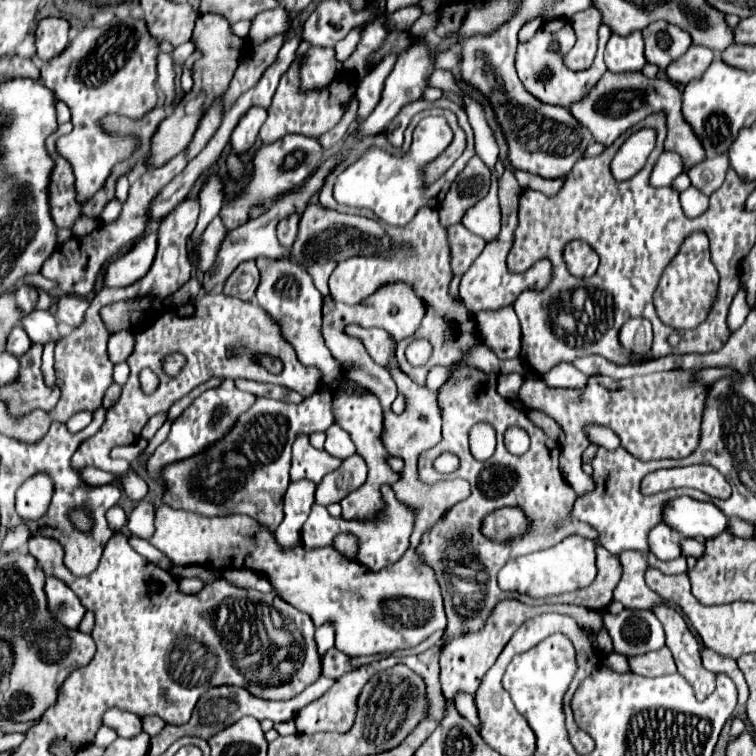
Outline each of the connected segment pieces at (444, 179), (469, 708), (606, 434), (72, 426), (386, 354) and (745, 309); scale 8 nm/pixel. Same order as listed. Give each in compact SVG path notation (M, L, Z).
M419 98L419 100L407 104L407 106L403 106L399 110L399 116L395 116L395 120L387 126L387 136L389 136L391 144L401 144L403 132L409 126L411 118L417 112L423 112L427 108L449 108L449 110L453 110L457 114L459 126L467 132L467 150L463 152L463 156L441 178L437 178L433 184L425 184L425 166L429 162L433 162L453 140L453 130L449 128L449 124L447 124L447 120L443 116L427 116L413 130L413 144L405 154L393 156L393 154L389 154L387 150L383 150L379 146L371 146L369 150L365 150L361 154L361 158L357 158L353 164L349 164L337 176L337 182L335 182L335 188L333 188L333 196L335 196L335 200L339 204L357 206L357 208L369 208L383 222L393 224L393 226L405 226L417 214L417 210L423 208L423 206L429 206L429 208L439 208L441 206L451 182L465 168L465 164L471 160L471 156L475 156L473 130L469 126L465 110L459 104L451 102L449 98L441 98L441 100L435 100L435 102L427 102L427 100Z
M459 694L457 698L455 698L455 708L457 708L457 712L467 720L467 722L471 722L477 730L481 728L481 720L479 720L479 716L477 716L477 706L475 706L475 702L473 702L473 698L467 694Z
M593 426L593 428L589 430L589 434L591 434L593 444L599 440L599 446L603 446L603 448L607 448L607 450L615 450L615 448L619 448L619 446L621 446L619 436L615 436L615 434L613 434L609 428Z
M79 412L79 414L75 414L75 416L71 416L69 418L69 422L67 422L67 428L69 428L69 432L81 432L83 428L87 428L89 424L91 424L91 418L93 418L93 414L91 412Z
M349 324L347 326L347 334L359 338L367 350L367 354L383 368L387 368L389 358L393 356L395 350L395 342L391 340L391 336L381 330L381 328L361 328L357 324Z
M741 288L741 290L737 292L737 296L733 298L733 302L731 302L731 308L729 308L729 316L727 316L729 330L731 330L731 332L739 330L739 328L743 326L747 314L749 314L749 306L747 306L747 302L745 302L745 290Z

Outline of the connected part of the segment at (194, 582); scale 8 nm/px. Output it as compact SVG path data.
M181 578L179 579L179 588L185 594L196 594L204 587L199 578Z

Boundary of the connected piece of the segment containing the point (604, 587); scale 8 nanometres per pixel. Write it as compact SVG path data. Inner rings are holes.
M597 544L597 578L593 580L591 586L583 588L577 592L577 604L587 606L587 608L597 608L605 610L611 604L611 594L621 578L621 562L619 556L607 552L601 544ZM585 600L585 604L583 604Z

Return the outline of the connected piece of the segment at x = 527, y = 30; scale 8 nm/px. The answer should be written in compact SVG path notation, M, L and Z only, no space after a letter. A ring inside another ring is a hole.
M535 18L535 20L527 22L527 24L521 28L521 32L519 32L519 42L527 42L527 40L531 40L531 38L533 38L533 34L539 30L541 22L543 22L541 18Z

